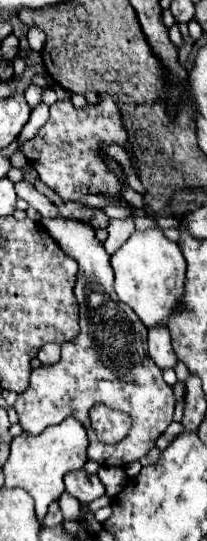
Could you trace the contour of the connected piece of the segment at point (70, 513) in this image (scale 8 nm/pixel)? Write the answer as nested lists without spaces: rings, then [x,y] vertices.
[[[67,492],[61,494],[59,506],[61,506],[61,512],[63,512],[65,520],[77,520],[79,514],[81,514],[81,504],[73,496],[69,496]]]

